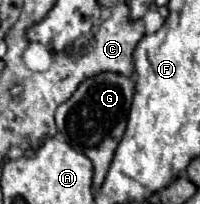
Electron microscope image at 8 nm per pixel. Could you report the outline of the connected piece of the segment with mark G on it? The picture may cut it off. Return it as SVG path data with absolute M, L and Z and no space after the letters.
M99 72L87 80L83 80L75 94L65 100L57 112L55 122L57 130L63 136L63 140L83 152L93 162L93 186L99 188L107 176L107 170L111 166L113 154L117 150L117 144L127 128L127 118L133 102L135 92L135 80L129 76L123 76L119 72Z

